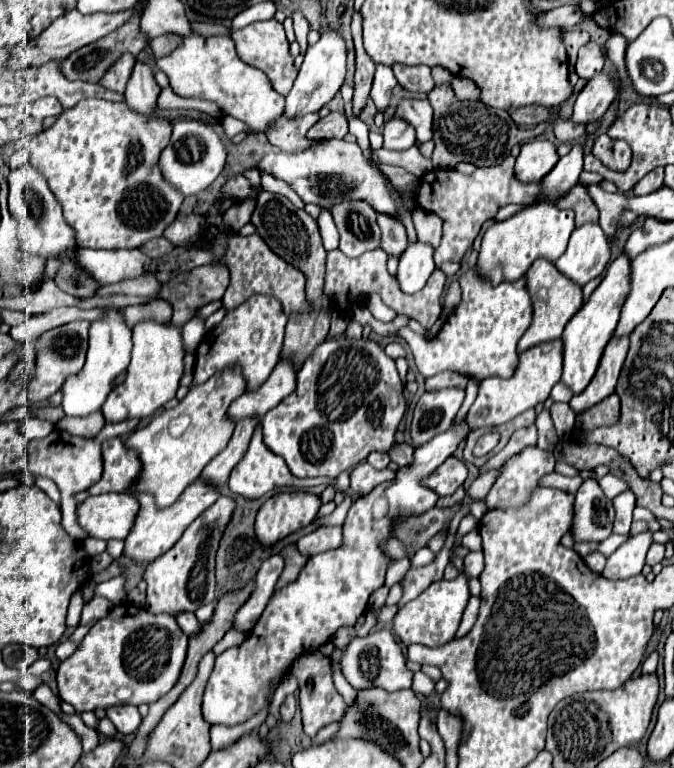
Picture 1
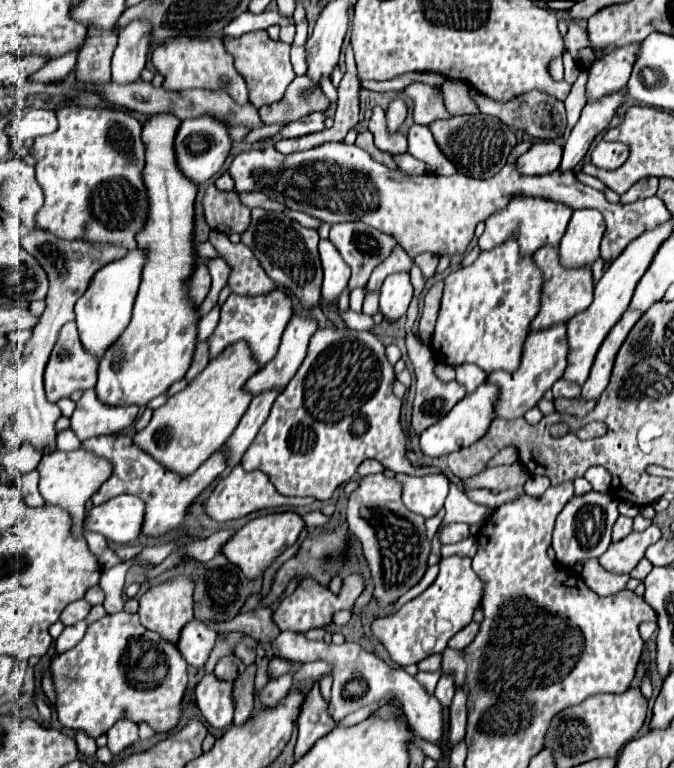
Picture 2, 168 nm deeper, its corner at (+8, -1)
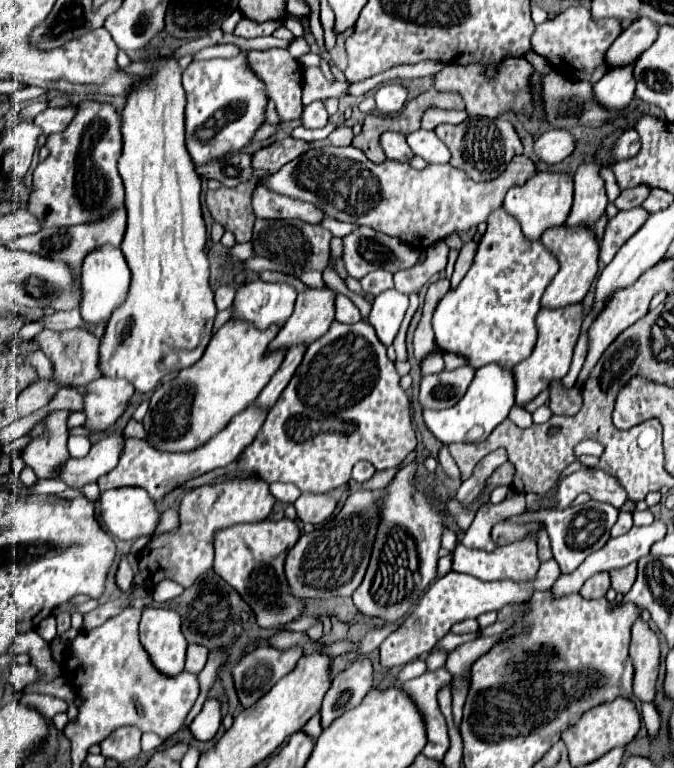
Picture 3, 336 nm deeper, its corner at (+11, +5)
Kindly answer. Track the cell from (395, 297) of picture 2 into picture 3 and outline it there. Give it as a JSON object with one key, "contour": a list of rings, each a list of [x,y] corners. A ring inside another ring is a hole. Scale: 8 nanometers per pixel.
{"contour":[[[395,288],[383,290],[375,300],[373,300],[373,310],[369,314],[369,322],[373,324],[379,340],[389,346],[399,330],[399,324],[403,320],[403,314],[407,310],[407,296],[401,296]]]}

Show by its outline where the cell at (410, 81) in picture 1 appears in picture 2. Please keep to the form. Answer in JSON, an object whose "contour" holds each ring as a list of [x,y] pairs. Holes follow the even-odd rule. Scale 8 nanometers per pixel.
{"contour":[[[414,82],[404,90],[404,94],[408,94],[414,100],[414,120],[420,126],[430,126],[432,122],[450,116],[448,110],[444,108],[442,92],[438,88]]]}

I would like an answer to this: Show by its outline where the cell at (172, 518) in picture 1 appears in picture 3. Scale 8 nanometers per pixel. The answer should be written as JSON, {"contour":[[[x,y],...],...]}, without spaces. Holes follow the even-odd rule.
{"contour":[[[249,406],[247,410],[237,414],[207,444],[203,444],[201,448],[191,450],[191,452],[161,452],[161,450],[151,448],[145,440],[123,436],[125,446],[123,446],[119,464],[109,474],[105,474],[105,476],[101,476],[97,480],[99,490],[105,492],[105,490],[111,490],[115,486],[139,486],[139,488],[145,488],[153,500],[161,500],[165,494],[169,494],[177,486],[185,484],[187,480],[197,478],[197,476],[201,476],[201,474],[205,474],[209,470],[223,468],[227,464],[235,462],[237,456],[241,454],[241,450],[253,442],[255,434],[259,432],[261,424],[265,422],[265,416],[267,416],[265,410],[259,410],[257,406]]]}

